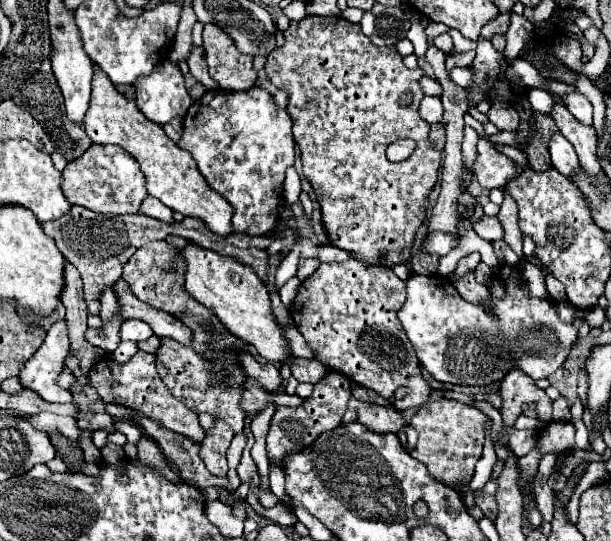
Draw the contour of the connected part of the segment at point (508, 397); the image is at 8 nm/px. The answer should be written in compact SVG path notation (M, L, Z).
M509 370L499 384L499 394L503 398L503 422L509 422L513 426L517 416L523 412L523 406L531 402L537 404L537 414L541 420L551 420L551 398L523 370Z

